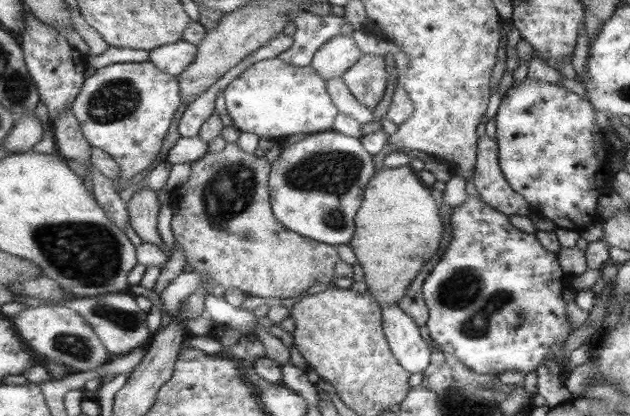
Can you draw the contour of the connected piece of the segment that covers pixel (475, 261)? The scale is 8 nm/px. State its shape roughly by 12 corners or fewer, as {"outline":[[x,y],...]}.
{"outline":[[466,196],[422,275],[426,327],[477,374],[559,366],[557,256]]}

